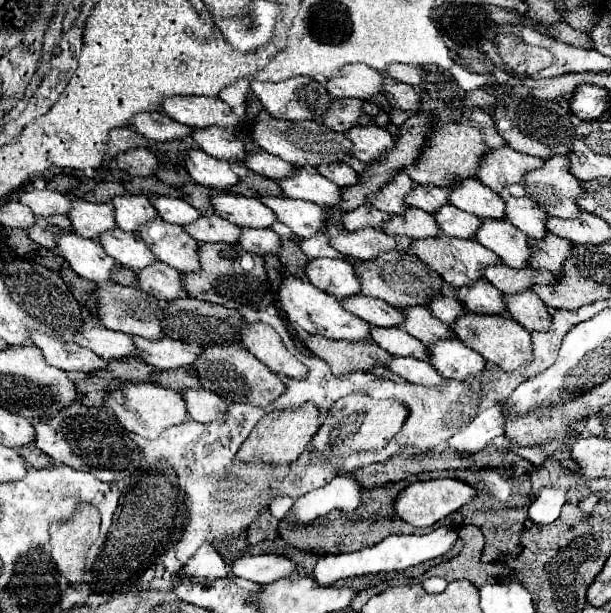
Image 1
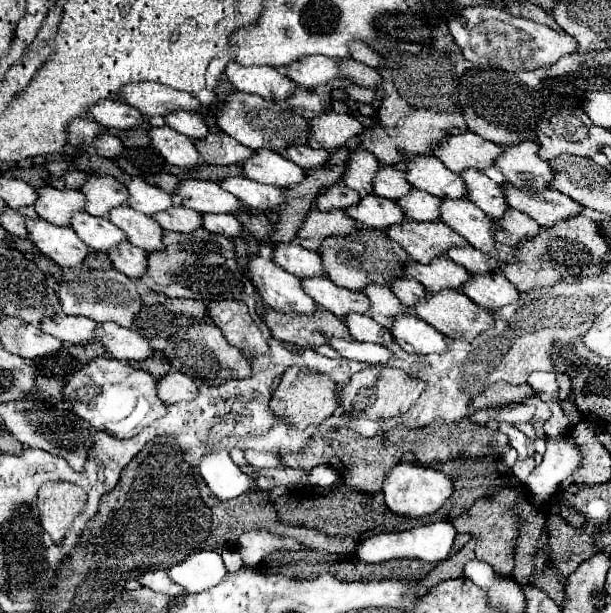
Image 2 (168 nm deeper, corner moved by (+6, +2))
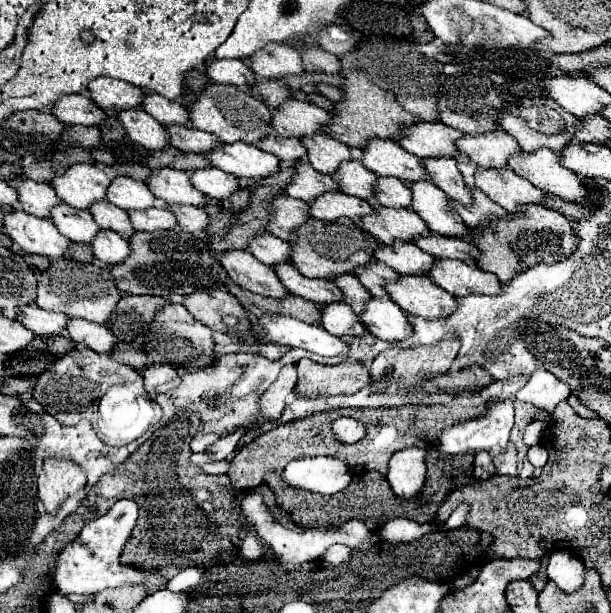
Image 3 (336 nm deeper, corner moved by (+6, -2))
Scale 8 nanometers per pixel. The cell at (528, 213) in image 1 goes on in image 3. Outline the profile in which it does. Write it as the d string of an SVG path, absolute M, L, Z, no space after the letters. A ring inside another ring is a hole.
M449 157L423 159L423 165L429 173L429 181L435 183L439 189L443 189L453 201L459 201L463 205L473 205L473 195L461 171L457 169L455 159L449 159Z

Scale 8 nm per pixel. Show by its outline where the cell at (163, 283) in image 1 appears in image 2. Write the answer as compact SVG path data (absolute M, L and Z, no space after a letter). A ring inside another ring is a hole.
M121 241L121 245L113 247L107 255L113 267L131 279L139 279L147 269L147 253L143 249L137 249L129 241Z

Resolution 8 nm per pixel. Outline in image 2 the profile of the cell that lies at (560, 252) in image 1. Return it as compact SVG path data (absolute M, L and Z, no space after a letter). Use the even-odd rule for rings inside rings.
M509 209L509 213L505 213L505 219L493 221L493 223L497 225L495 241L499 241L511 249L515 249L523 237L533 237L541 231L541 227L531 217L527 217L521 211L515 211L515 209Z

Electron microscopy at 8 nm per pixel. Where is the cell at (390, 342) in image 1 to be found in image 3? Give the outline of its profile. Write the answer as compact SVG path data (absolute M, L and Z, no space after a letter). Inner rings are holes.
M337 303L337 305L325 305L321 307L323 315L323 327L335 335L335 337L361 337L369 335L365 325L359 321L359 317L349 309L347 303Z

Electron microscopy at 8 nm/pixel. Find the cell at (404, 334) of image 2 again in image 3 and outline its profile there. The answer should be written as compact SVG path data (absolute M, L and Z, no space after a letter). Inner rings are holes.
M373 299L369 301L365 313L359 317L365 327L383 341L397 343L413 335L413 325L405 317L405 311L399 309L391 299Z

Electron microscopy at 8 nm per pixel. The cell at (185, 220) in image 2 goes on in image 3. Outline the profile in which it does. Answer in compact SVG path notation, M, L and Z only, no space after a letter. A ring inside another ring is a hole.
M153 207L147 211L129 211L129 219L137 231L165 231L177 227L175 215L165 207Z

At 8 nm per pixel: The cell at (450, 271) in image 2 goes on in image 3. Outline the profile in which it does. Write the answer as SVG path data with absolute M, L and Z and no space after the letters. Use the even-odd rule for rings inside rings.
M403 243L403 245L381 245L381 253L377 253L377 259L387 263L391 269L395 269L399 275L429 275L435 257L421 251L415 243Z

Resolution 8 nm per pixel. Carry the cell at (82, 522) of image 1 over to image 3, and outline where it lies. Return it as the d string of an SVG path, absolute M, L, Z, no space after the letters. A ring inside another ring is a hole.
M55 457L45 461L39 475L39 499L45 513L55 515L69 495L85 489L85 483L85 473L81 473L81 469L73 465L73 461Z

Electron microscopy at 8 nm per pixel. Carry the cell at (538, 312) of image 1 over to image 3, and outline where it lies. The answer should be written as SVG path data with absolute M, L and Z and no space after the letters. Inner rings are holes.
M437 259L437 265L433 267L431 279L445 291L449 291L455 297L465 295L499 295L501 293L501 281L487 271L481 271L473 263L465 261L441 261Z

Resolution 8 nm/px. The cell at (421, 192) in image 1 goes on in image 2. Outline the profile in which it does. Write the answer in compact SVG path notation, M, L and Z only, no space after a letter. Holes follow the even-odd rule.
M383 165L377 169L377 181L373 181L373 193L385 199L399 199L407 195L413 187L407 183L405 173L393 165Z

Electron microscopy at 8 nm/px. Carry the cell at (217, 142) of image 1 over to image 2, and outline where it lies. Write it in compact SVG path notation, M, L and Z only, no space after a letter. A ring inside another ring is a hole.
M177 109L173 113L167 113L165 115L165 123L171 129L175 129L175 131L191 137L191 139L203 139L209 133L207 127L205 127L205 123L203 123L203 119L197 113L191 113L191 111Z

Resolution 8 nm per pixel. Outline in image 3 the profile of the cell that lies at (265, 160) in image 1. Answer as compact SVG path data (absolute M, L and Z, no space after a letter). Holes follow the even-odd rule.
M173 125L173 129L167 129L169 135L173 137L173 147L187 151L187 153L209 153L217 147L223 145L223 141L219 137L215 137L213 133L205 133L205 131L197 131L193 127L189 129L177 129L177 125Z

